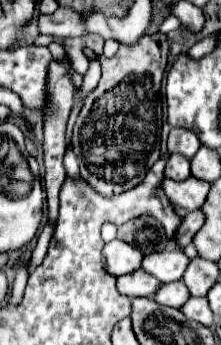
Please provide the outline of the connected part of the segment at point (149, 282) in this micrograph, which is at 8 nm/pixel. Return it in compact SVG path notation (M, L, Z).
M136 269L116 279L116 289L126 297L152 297L158 287L160 281L156 281L156 277L148 275L144 269Z

